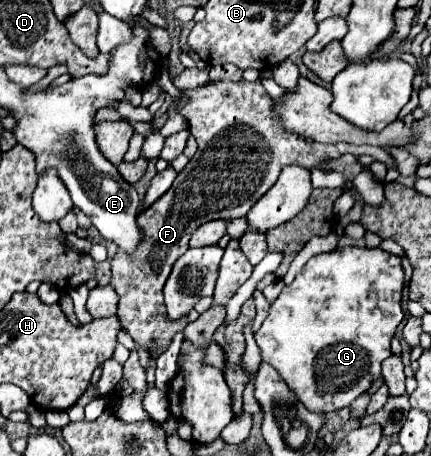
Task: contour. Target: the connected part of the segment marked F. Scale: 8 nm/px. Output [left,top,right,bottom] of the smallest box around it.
[111,80,397,358]

